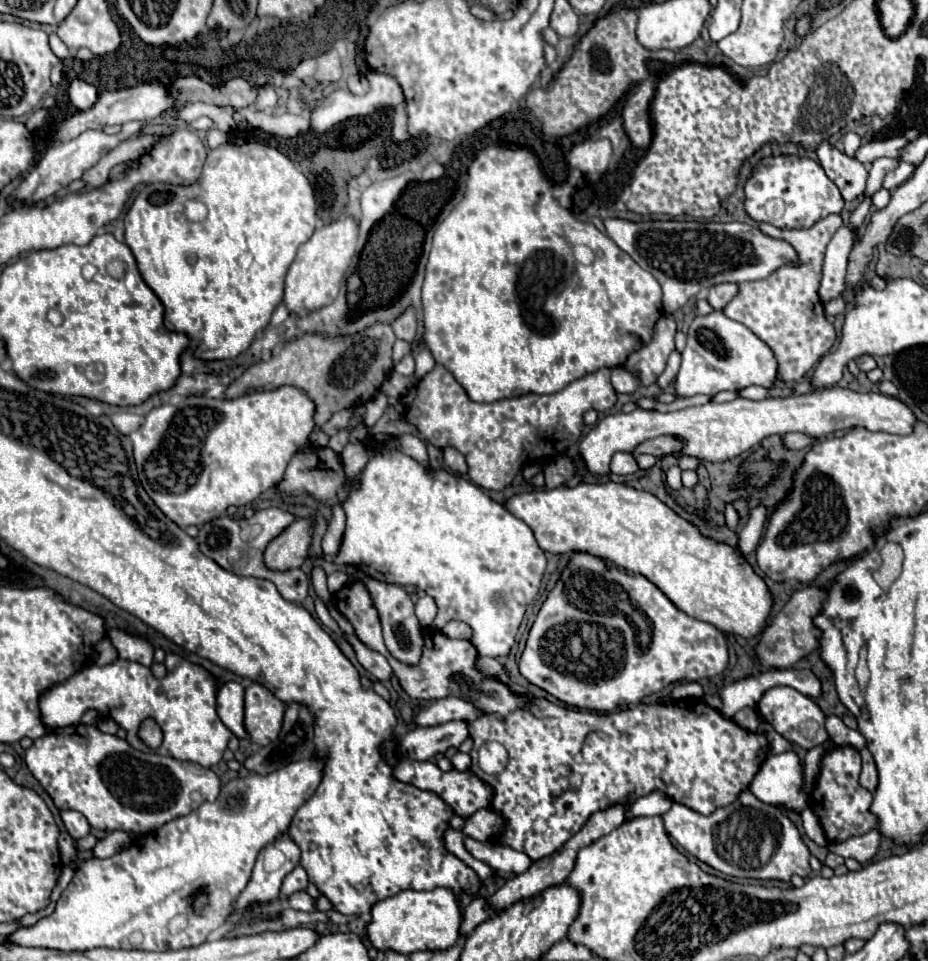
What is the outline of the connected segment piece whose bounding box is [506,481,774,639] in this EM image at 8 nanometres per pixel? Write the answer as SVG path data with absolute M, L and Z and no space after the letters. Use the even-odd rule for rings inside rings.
M614 481L608 483L580 483L572 489L556 487L542 489L532 493L520 493L508 499L506 509L522 519L534 533L542 551L548 553L570 553L570 551L586 551L600 559L606 559L626 571L642 573L650 579L682 613L710 623L716 629L740 635L744 639L752 639L762 633L768 625L768 617L774 605L774 597L764 583L764 579L752 569L752 565L738 553L736 547L720 543L712 537L704 537L698 525L686 521L668 505L664 505L658 497L646 491L636 491L628 485L620 485Z

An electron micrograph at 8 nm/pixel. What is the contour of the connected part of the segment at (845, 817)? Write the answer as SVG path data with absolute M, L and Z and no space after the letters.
M834 747L822 759L822 769L816 787L810 795L810 809L818 815L826 839L830 843L846 841L848 837L864 835L876 827L876 817L870 813L872 793L856 779L860 775L860 753L852 747Z

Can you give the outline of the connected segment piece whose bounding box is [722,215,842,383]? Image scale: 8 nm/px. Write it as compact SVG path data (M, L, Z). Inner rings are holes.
M828 215L810 229L778 229L770 223L760 223L758 229L774 239L788 241L798 255L798 263L784 265L760 281L738 283L738 295L722 309L730 319L752 329L774 353L778 361L778 381L800 381L824 357L836 341L834 325L824 315L824 305L818 297L822 279L824 251L836 229L842 225L840 215Z

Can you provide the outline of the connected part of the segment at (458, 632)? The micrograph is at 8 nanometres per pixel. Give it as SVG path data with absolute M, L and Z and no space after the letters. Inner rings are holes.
M448 621L448 625L444 625L442 633L452 639L470 639L472 637L470 625L464 625L462 621Z

